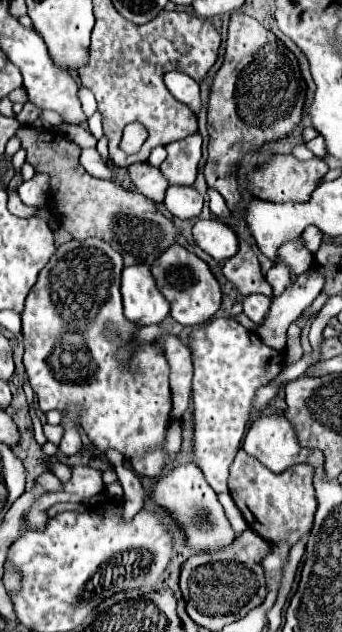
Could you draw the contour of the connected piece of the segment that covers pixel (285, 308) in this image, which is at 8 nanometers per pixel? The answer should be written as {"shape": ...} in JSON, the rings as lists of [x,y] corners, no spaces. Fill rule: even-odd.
{"shape":[[[310,269],[300,277],[292,277],[292,285],[280,297],[272,299],[268,317],[256,329],[256,335],[264,341],[264,345],[282,351],[286,347],[288,325],[296,321],[302,311],[320,295],[322,287],[324,275],[320,271]]]}

